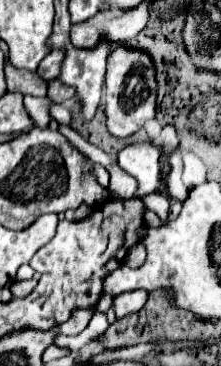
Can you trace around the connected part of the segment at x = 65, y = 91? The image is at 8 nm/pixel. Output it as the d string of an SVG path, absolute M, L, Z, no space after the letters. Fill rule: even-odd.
M53 79L49 85L47 85L47 97L53 101L53 103L63 103L65 99L71 99L73 97L73 89L69 87L61 87L59 85L59 79Z

